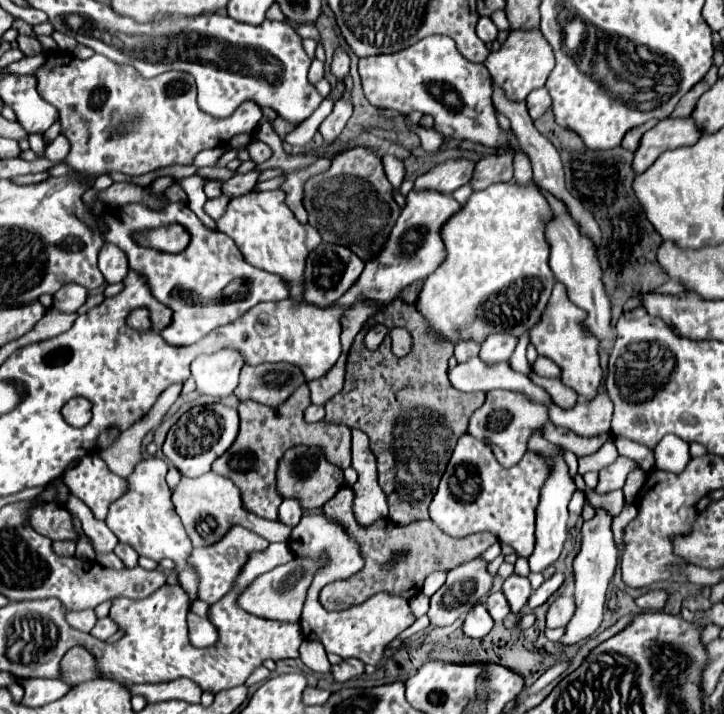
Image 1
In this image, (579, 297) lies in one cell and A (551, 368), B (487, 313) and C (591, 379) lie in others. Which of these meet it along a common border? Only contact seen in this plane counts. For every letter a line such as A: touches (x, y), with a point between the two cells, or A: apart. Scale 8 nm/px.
A: apart
B: touches (544, 233)
C: touches (581, 308)

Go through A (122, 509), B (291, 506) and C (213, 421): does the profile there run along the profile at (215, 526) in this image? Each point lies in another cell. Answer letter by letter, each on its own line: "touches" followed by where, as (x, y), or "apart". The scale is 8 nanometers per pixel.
A: touches (180, 520)
B: touches (283, 524)
C: touches (196, 476)

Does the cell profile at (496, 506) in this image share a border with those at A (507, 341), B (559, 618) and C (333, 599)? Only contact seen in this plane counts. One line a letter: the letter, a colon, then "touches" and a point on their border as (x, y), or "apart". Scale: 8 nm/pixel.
A: apart
B: apart
C: touches (462, 536)

